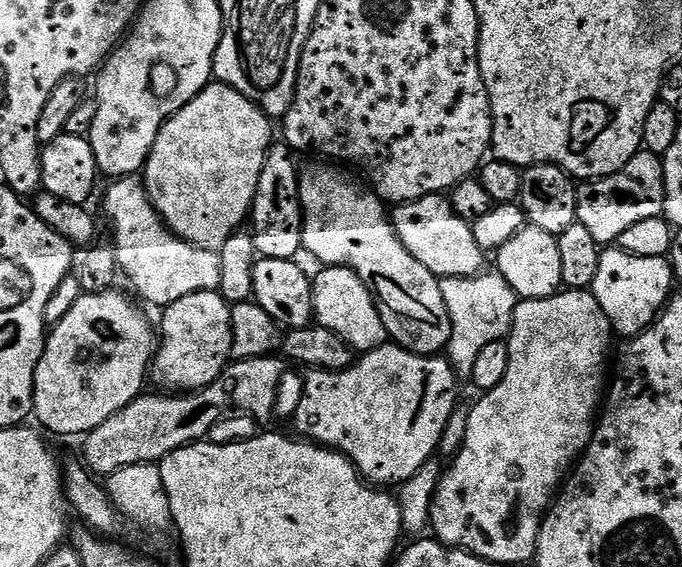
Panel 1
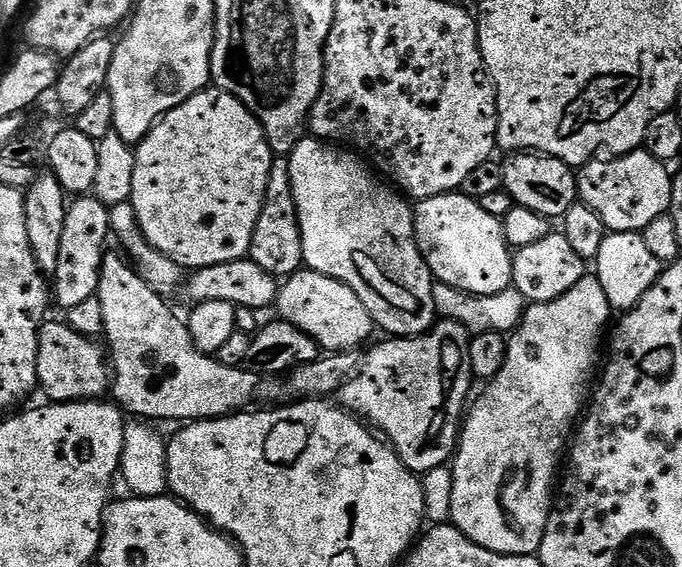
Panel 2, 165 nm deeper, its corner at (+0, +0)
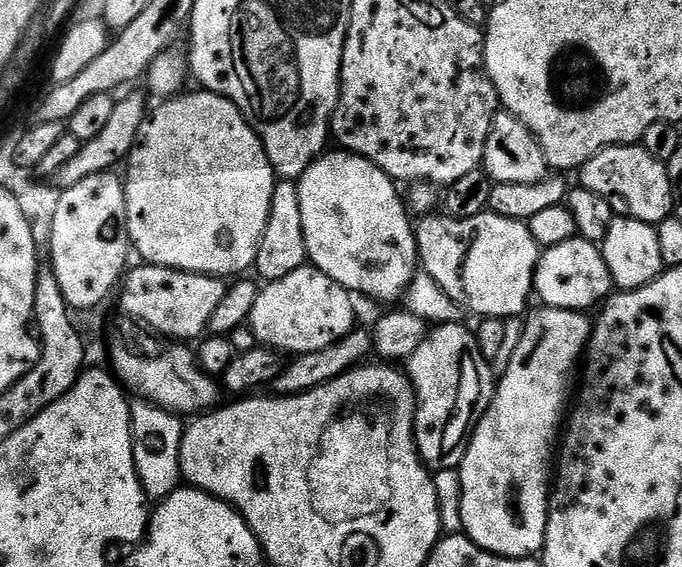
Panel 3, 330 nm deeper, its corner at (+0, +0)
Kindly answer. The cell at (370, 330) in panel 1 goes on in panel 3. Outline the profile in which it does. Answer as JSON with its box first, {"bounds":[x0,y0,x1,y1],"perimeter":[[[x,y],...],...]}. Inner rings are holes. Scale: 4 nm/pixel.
{"bounds":[248,266,357,357],"perimeter":[[[305,266],[286,274],[286,278],[267,281],[260,288],[258,302],[250,314],[248,324],[257,345],[270,348],[293,357],[305,356],[314,350],[322,350],[357,327],[356,304],[353,293],[349,292],[334,278],[322,274],[322,270]]]}

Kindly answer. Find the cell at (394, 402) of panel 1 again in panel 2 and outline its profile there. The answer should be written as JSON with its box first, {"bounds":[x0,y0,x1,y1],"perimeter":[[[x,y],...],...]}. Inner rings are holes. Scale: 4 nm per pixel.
{"bounds":[339,318,474,474],"perimeter":[[[444,318],[420,336],[388,338],[385,339],[385,344],[380,344],[377,348],[369,347],[368,357],[363,357],[356,375],[346,382],[346,386],[340,388],[339,407],[383,433],[387,443],[392,445],[401,462],[411,472],[423,474],[445,467],[453,459],[458,447],[462,417],[466,412],[464,399],[468,396],[468,387],[474,384],[468,353],[469,339],[468,329]]]}

